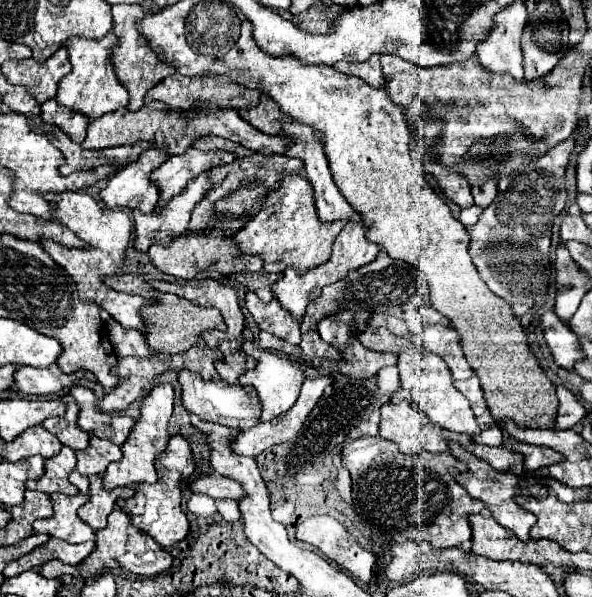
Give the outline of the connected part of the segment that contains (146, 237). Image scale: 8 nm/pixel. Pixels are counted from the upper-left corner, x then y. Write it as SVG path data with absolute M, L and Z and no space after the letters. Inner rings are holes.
M203 172L201 176L189 180L181 194L173 196L167 204L157 206L151 214L141 214L139 210L133 210L131 214L135 220L135 236L137 236L135 248L147 252L153 242L165 244L167 242L165 236L169 234L169 230L175 234L185 232L189 226L193 206L197 206L197 202L205 198L205 190L209 190L209 186L213 186L213 182L209 174Z

